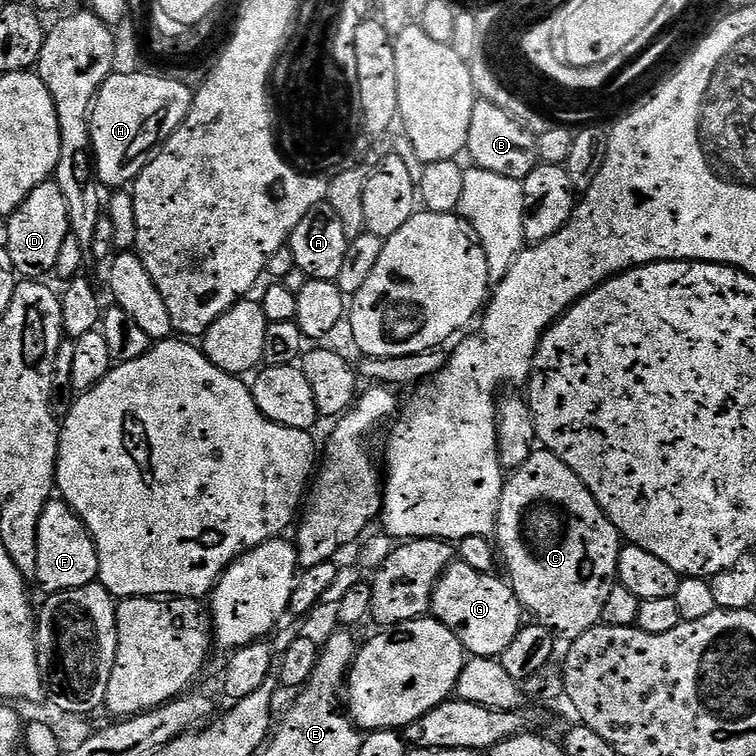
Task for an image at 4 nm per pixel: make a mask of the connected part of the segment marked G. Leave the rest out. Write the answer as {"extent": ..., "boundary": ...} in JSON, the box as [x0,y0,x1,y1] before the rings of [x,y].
{"extent":[431,562,526,658],"boundary":[[[453,562],[440,576],[432,595],[431,615],[458,638],[465,653],[472,658],[499,658],[518,638],[526,612],[507,579],[490,572],[470,570],[470,566]]]}

